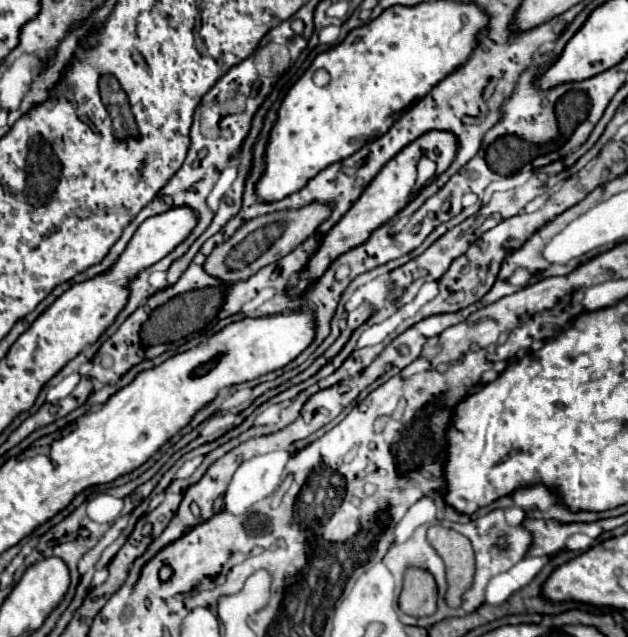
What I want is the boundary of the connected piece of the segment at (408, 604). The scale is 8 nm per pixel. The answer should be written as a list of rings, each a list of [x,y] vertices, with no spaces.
[[[410,567],[404,575],[400,609],[414,617],[428,617],[436,611],[436,597],[438,589],[434,577],[420,567]]]

